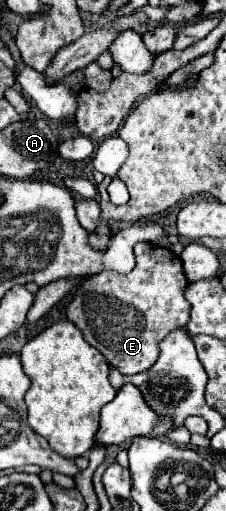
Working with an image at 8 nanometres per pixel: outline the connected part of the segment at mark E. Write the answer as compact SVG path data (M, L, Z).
M137 243L135 247L137 265L129 273L117 273L117 271L103 271L99 275L89 277L79 291L75 293L73 301L67 307L67 317L73 325L77 325L85 337L85 341L99 349L101 355L107 359L111 367L115 367L123 375L135 375L141 371L147 371L155 365L159 355L159 341L173 329L185 327L189 321L189 301L185 299L185 289L189 281L183 273L181 259L171 253L165 247L157 247L151 243Z

